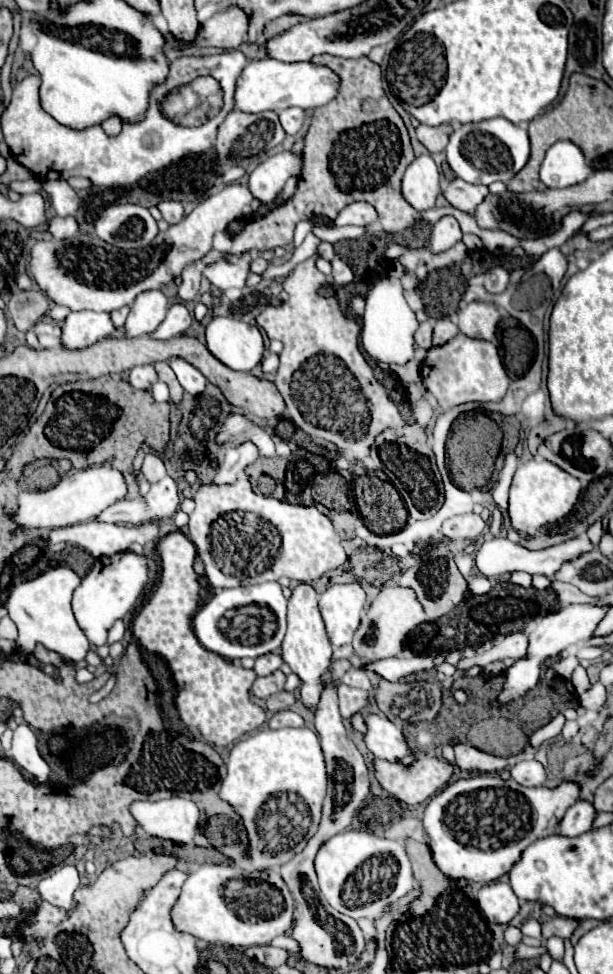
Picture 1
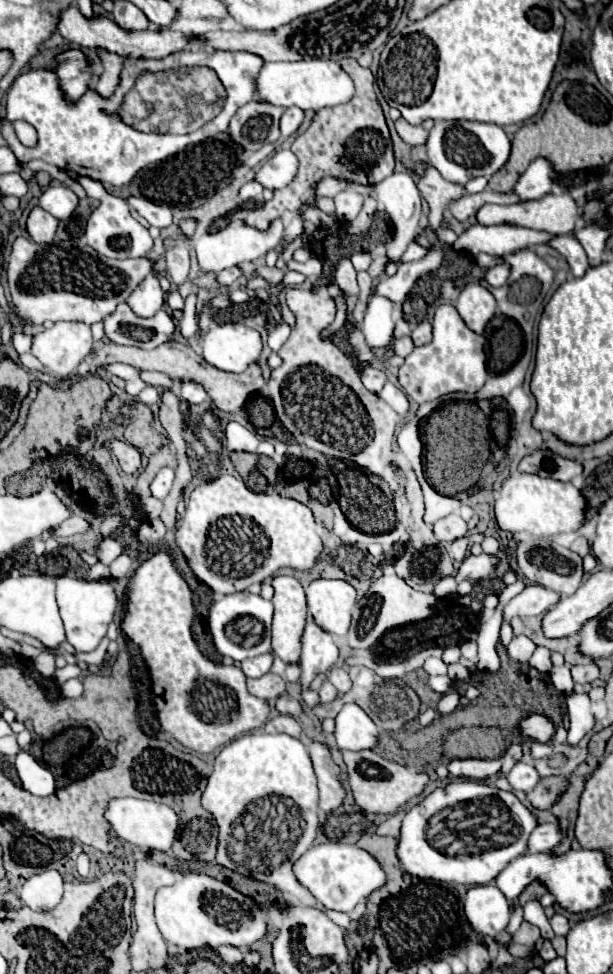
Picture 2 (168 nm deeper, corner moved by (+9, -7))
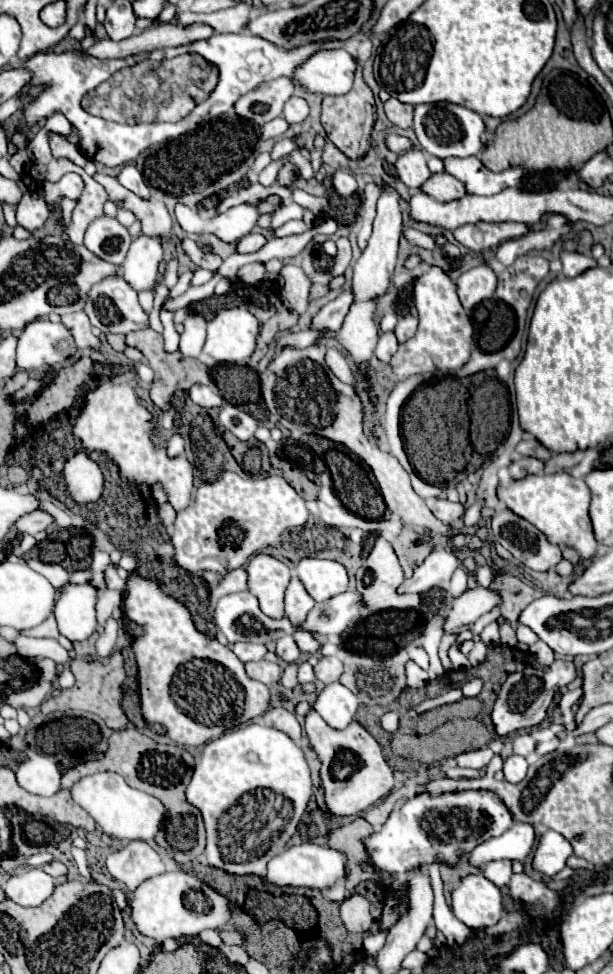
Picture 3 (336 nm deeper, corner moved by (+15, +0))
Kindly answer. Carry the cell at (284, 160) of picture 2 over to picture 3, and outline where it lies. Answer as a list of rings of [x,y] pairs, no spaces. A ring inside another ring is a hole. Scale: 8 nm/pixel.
[[[284,137],[280,141],[276,141],[274,149],[272,149],[272,159],[280,159],[288,153],[292,153],[296,149],[296,137]]]

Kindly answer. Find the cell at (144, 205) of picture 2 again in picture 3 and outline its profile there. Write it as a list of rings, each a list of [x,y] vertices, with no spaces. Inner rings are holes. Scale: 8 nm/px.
[[[124,165],[122,167],[122,171],[120,171],[120,175],[118,175],[118,181],[126,187],[126,189],[130,189],[130,191],[134,191],[136,195],[140,195],[140,197],[150,197],[150,187],[146,185],[146,181],[144,181],[144,177],[142,177],[142,173],[136,169],[136,165]]]

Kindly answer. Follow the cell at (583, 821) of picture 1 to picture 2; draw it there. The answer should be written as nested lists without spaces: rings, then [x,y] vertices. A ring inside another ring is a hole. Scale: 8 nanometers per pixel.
[[[558,822],[538,824],[536,830],[530,834],[528,852],[546,852],[546,850],[552,850],[560,842],[562,842],[562,830]]]

